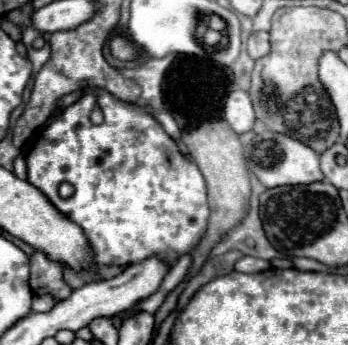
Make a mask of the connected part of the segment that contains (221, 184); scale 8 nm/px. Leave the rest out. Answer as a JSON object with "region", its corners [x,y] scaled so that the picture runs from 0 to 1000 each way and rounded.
{"region":[[[621,345],[621,351],[592,351],[586,362],[575,362],[557,380],[529,380],[523,409],[540,426],[557,472],[569,478],[569,490],[586,507],[586,525],[592,525],[592,542],[598,542],[598,583],[603,583],[603,652],[598,652],[598,670],[592,670],[586,693],[569,704],[563,728],[552,733],[557,762],[552,762],[552,780],[546,780],[540,803],[477,861],[460,901],[448,907],[448,942],[460,942],[489,913],[489,901],[506,890],[511,861],[517,861],[523,838],[534,832],[534,814],[575,786],[575,774],[598,751],[609,716],[649,687],[644,675],[684,658],[695,646],[695,635],[713,623],[713,606],[718,606],[718,594],[713,594],[718,588],[718,507],[713,507],[713,490],[707,490],[707,467],[701,467],[701,449],[695,449],[695,414],[690,414],[684,386],[672,386],[667,368],[655,357],[644,357],[638,345]]]}

